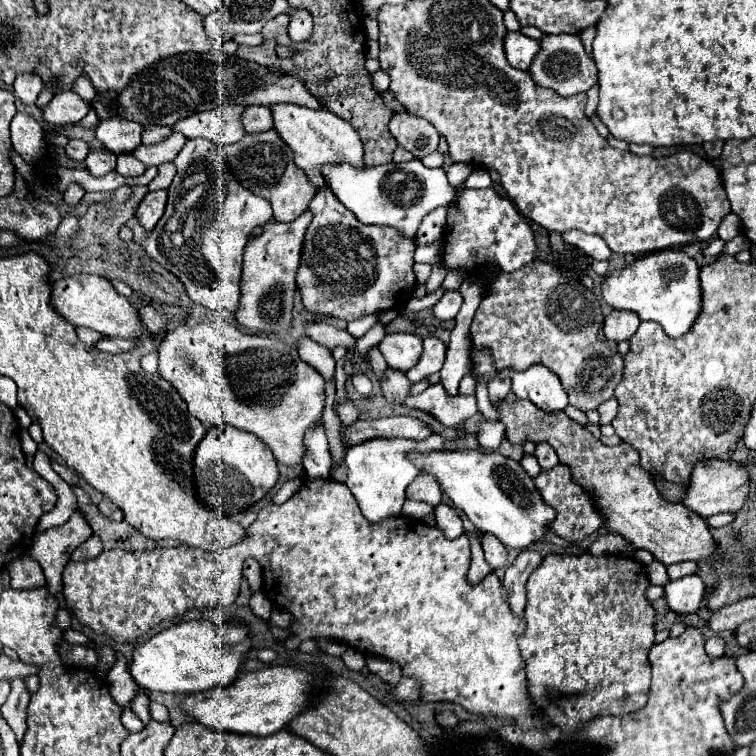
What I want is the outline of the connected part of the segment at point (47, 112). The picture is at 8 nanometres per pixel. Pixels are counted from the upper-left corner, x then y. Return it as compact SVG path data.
M64 90L54 94L54 98L40 112L42 120L50 126L72 126L86 116L88 104L76 92Z

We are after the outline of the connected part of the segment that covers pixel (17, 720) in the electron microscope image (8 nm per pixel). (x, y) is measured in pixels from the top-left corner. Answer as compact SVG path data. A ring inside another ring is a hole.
M24 678L12 680L12 692L8 700L2 704L2 716L10 724L10 728L16 732L16 738L22 738L26 732L26 706L30 700L30 692L24 684Z

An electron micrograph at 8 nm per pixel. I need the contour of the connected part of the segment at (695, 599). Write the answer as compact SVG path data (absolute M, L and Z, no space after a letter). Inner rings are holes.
M692 574L680 580L670 580L664 586L664 600L674 614L694 614L706 596L706 586L700 576Z

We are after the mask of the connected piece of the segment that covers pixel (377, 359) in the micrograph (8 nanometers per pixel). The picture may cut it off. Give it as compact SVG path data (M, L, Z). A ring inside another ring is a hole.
M374 346L374 348L368 352L368 356L370 356L370 364L372 364L372 370L374 370L374 376L376 376L376 378L382 378L384 372L388 370L388 366L386 366L384 358L380 356L380 350Z

